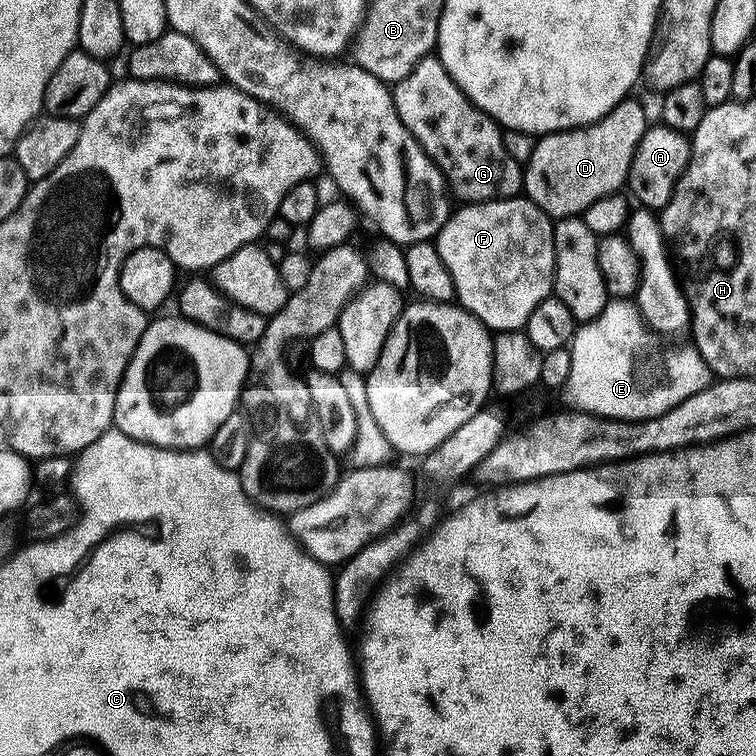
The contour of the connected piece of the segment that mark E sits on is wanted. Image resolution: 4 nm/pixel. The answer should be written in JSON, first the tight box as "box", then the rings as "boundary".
{"box":[562,298,714,420],"boundary":[[[620,298],[609,299],[594,319],[581,323],[571,342],[570,378],[562,395],[573,409],[609,416],[612,420],[649,420],[666,414],[678,402],[698,394],[713,383],[714,373],[708,369],[695,344],[676,344],[664,365],[664,352],[657,337],[638,315],[635,307],[627,308]]]}

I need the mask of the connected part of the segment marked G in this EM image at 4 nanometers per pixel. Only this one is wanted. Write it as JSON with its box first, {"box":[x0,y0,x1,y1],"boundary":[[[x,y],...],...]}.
{"box":[392,54,524,204],"boundary":[[[429,54],[425,56],[424,59],[419,60],[414,66],[414,70],[410,70],[410,74],[406,74],[406,78],[402,78],[395,84],[394,91],[392,92],[392,100],[396,103],[396,112],[400,115],[400,123],[403,124],[405,133],[407,133],[411,139],[416,141],[417,145],[422,149],[422,152],[424,148],[423,155],[431,160],[432,163],[444,173],[446,177],[447,191],[451,193],[455,199],[457,196],[457,198],[460,199],[460,202],[482,204],[485,200],[511,200],[521,195],[524,186],[524,173],[522,171],[522,166],[514,158],[510,158],[510,154],[506,154],[504,134],[501,125],[497,124],[492,117],[483,112],[481,108],[478,107],[474,101],[472,101],[472,99],[458,87],[458,85],[456,85],[452,75],[444,69],[444,64],[435,55]]]}

